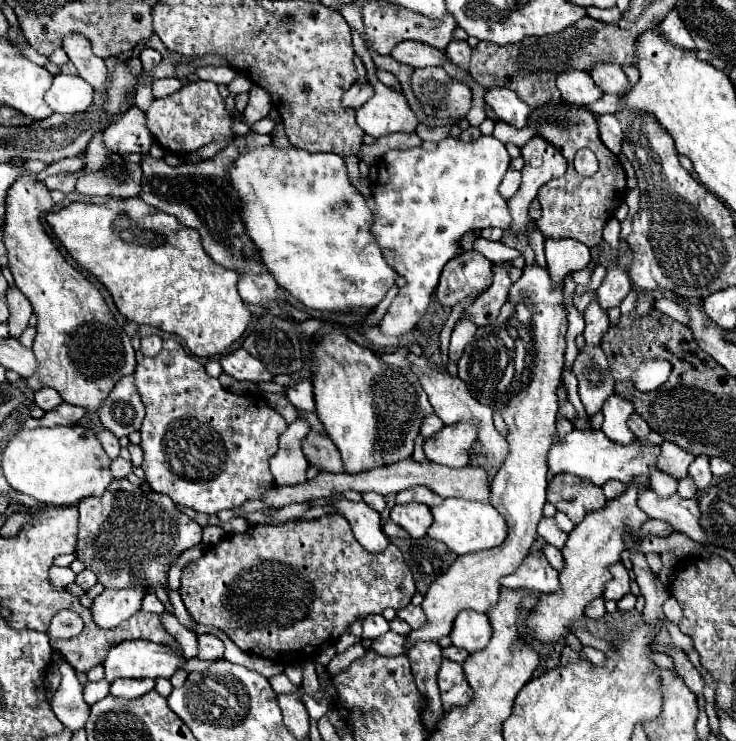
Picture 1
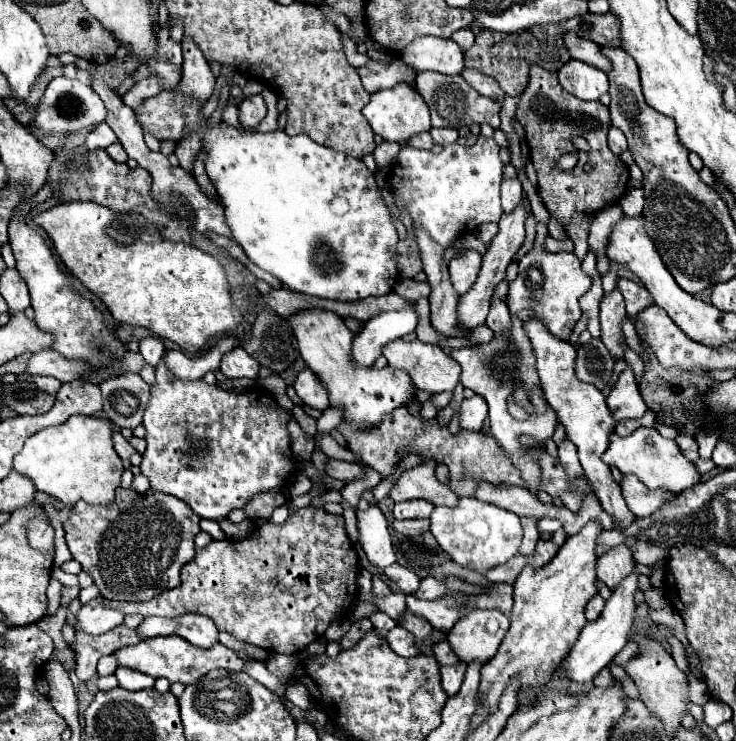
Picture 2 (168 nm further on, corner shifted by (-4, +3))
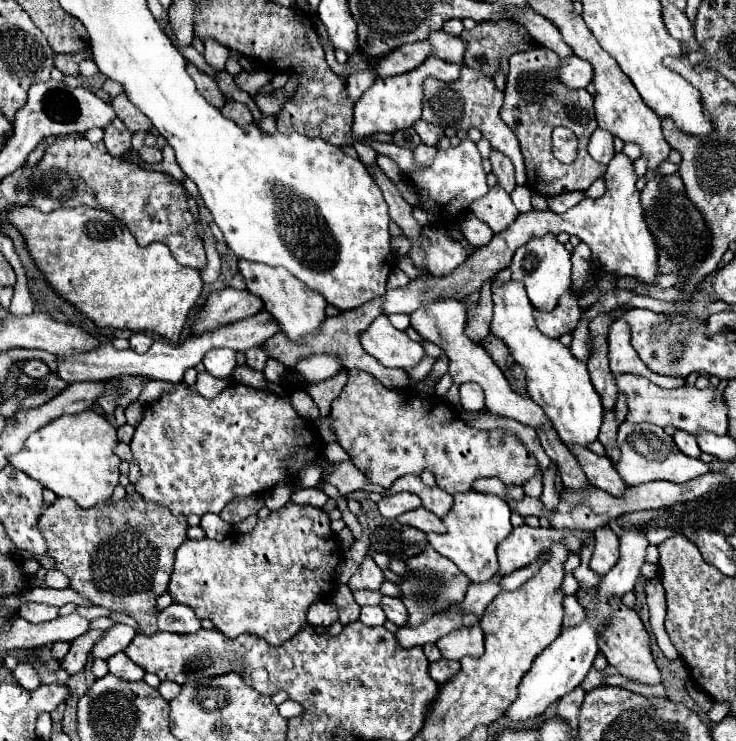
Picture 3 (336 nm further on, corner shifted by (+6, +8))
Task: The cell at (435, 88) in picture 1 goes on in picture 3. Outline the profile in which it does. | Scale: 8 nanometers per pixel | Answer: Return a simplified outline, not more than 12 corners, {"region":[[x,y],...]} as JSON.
{"region":[[462,66],[452,84],[424,80],[426,122],[478,128],[526,184],[518,138],[498,114],[504,94]]}

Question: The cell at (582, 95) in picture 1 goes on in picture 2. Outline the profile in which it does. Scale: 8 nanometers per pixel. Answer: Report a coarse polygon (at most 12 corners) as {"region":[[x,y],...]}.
{"region":[[576,59],[562,65],[560,85],[592,101],[608,91],[606,73]]}

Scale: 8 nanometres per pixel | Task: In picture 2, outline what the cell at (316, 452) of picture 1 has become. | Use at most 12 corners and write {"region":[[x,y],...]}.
{"region":[[330,459],[326,473],[334,479],[350,483],[364,477],[358,463]]}

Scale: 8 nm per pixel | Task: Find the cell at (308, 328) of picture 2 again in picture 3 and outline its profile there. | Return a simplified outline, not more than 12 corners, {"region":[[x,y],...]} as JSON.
{"region":[[240,260],[262,298],[292,342],[320,332],[324,296],[284,268]]}

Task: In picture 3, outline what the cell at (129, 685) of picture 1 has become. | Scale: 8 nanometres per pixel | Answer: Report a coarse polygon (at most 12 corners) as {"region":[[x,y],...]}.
{"region":[[124,652],[108,658],[110,674],[142,680],[146,674]]}

